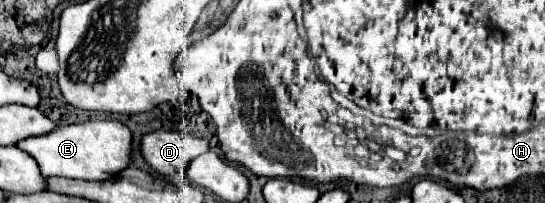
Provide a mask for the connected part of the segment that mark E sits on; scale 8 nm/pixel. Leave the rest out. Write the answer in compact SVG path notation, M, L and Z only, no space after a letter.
M97 120L71 126L59 126L41 138L27 138L17 146L31 154L43 176L61 176L71 180L107 180L131 164L131 130L117 120Z

